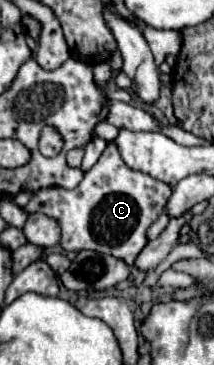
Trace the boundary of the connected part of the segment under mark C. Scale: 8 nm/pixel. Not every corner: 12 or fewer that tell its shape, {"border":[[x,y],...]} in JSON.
{"border":[[115,143],[75,189],[39,189],[29,213],[65,251],[135,263],[171,187]]}

